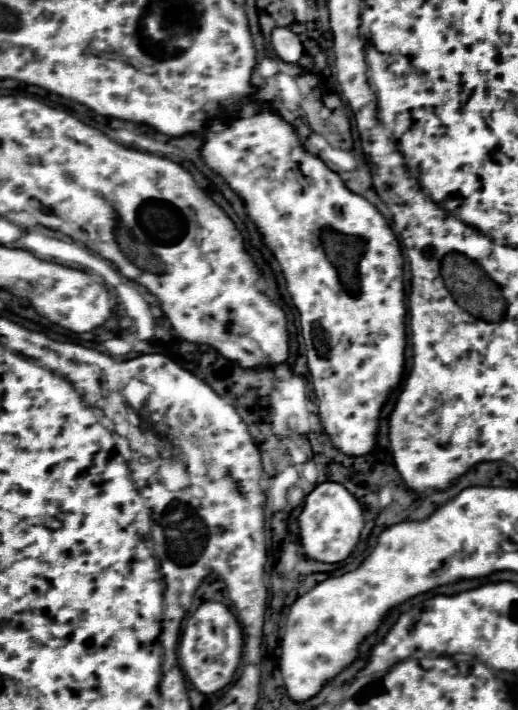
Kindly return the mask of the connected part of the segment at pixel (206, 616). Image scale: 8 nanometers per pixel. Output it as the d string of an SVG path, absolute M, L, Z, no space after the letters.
M203 602L187 620L179 640L179 662L183 674L203 694L215 694L225 688L239 666L243 650L243 630L237 618L221 602Z

